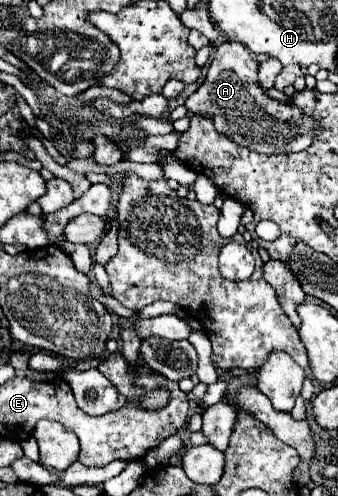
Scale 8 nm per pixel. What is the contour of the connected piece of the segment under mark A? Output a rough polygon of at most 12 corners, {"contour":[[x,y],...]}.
{"contour":[[219,44],[185,100],[259,154],[309,148],[321,124],[267,96],[259,64]]}

